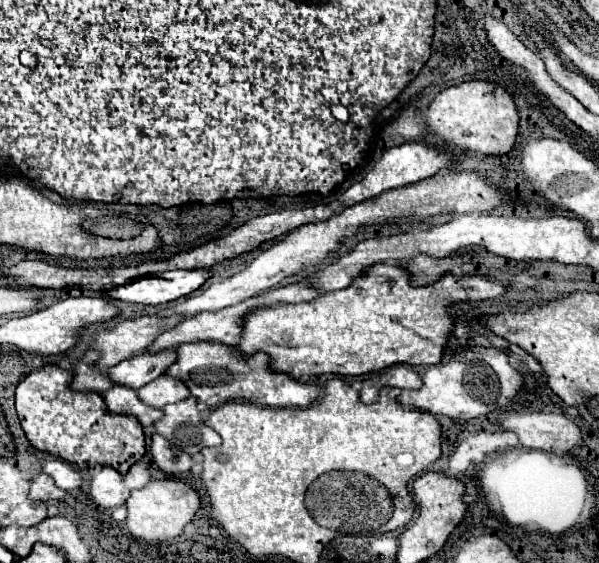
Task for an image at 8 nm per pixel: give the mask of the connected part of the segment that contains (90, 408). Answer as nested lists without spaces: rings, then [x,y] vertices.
[[[44,366],[38,372],[28,374],[16,388],[16,412],[28,442],[52,456],[58,456],[78,468],[112,466],[120,474],[126,474],[130,466],[142,460],[146,452],[144,430],[132,416],[114,416],[104,408],[104,400],[96,392],[70,390],[72,372],[58,366]]]

